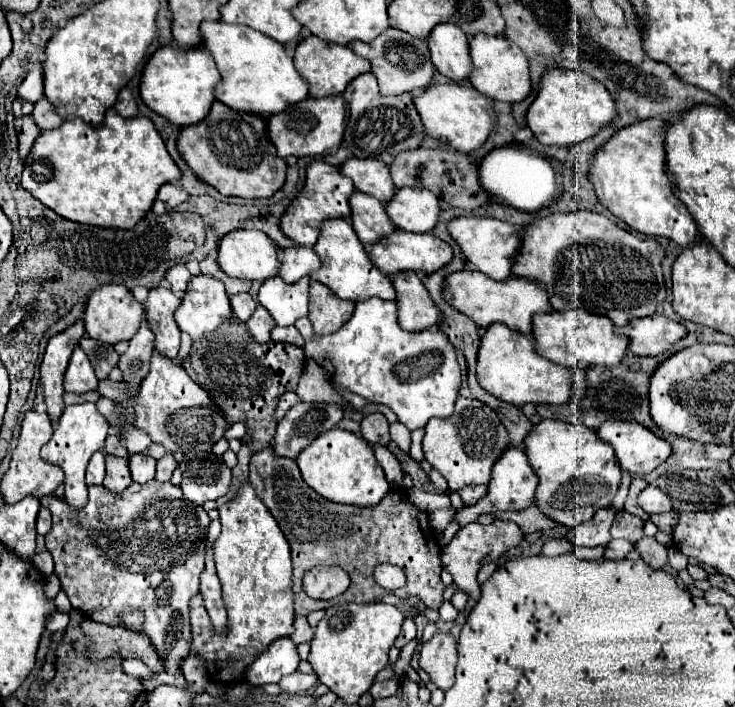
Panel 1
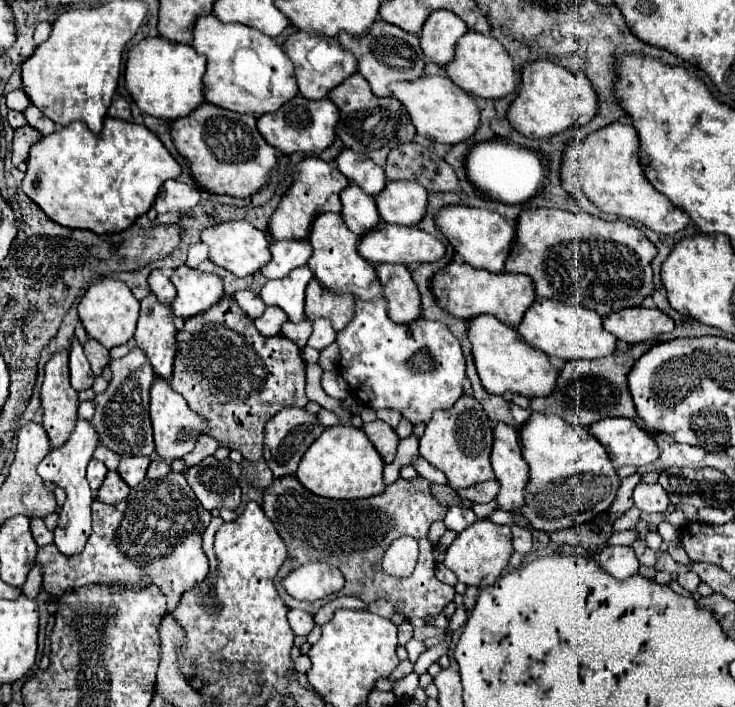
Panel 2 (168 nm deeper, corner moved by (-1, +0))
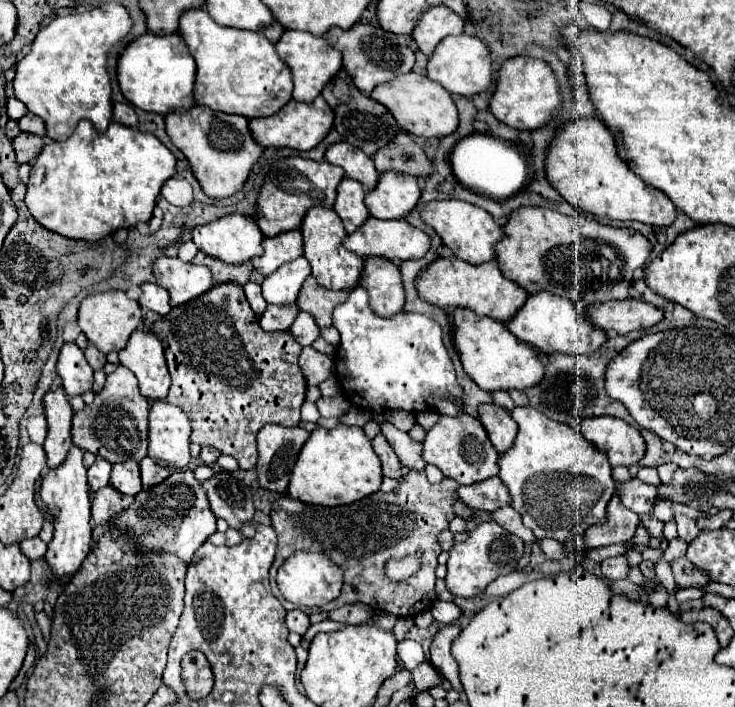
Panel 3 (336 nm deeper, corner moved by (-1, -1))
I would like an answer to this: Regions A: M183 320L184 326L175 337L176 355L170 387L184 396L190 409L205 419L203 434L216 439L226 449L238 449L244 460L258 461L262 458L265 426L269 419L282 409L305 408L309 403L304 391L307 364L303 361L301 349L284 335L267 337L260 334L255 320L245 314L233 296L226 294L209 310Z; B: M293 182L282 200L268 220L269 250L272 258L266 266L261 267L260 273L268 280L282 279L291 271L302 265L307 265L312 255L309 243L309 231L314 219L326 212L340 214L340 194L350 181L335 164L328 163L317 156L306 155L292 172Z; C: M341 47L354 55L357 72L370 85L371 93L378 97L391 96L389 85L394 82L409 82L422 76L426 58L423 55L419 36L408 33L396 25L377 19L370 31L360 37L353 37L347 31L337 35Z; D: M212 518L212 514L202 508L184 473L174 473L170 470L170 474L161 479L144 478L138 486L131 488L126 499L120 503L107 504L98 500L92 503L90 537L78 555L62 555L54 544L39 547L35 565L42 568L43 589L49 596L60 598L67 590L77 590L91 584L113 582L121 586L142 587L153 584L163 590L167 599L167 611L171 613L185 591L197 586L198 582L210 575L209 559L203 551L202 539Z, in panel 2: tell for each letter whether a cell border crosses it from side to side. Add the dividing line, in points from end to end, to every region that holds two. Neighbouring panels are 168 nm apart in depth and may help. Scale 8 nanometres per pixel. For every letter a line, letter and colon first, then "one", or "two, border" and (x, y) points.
A: one
B: two, border (307, 239), (288, 239), (270, 240)
C: one
D: one

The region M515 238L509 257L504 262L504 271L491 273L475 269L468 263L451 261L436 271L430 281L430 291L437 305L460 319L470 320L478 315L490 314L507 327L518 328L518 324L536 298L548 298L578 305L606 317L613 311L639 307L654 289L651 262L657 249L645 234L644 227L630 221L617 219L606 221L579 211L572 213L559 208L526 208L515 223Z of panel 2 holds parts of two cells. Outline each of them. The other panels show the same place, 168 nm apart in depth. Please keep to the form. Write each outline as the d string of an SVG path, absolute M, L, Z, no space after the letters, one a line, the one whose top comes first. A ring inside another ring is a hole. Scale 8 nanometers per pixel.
M526 208L515 223L515 238L509 257L504 262L508 273L528 275L534 282L537 298L548 298L578 305L606 317L613 311L639 307L654 289L651 262L657 249L645 234L644 227L630 221L606 221L579 211L572 213L559 208Z
M451 261L446 267L436 271L429 287L439 308L445 309L454 317L470 320L478 315L490 314L507 327L513 328L518 328L526 310L529 310L537 298L534 282L528 275L508 273L506 270L496 274L456 261Z

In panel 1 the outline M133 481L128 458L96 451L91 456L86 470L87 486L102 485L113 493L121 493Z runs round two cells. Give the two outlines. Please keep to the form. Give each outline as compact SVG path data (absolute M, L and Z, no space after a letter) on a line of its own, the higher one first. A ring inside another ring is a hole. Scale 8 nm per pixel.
M96 451L91 456L86 470L87 486L102 485L106 474L104 451Z
M104 452L106 474L103 486L113 493L121 493L133 481L131 478L128 458L117 457Z

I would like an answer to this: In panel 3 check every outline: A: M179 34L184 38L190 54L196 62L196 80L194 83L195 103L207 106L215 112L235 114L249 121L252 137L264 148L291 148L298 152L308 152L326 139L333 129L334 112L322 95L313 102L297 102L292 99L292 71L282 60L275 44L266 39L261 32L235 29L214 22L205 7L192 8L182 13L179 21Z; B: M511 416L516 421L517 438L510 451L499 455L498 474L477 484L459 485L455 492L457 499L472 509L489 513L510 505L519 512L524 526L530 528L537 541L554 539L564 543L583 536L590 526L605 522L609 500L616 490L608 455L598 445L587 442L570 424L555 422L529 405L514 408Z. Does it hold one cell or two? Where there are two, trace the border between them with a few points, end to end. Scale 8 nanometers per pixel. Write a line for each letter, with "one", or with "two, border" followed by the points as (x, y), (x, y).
A: two, border (291, 99), (272, 115), (253, 117), (249, 121)
B: two, border (497, 474), (510, 496), (510, 504)

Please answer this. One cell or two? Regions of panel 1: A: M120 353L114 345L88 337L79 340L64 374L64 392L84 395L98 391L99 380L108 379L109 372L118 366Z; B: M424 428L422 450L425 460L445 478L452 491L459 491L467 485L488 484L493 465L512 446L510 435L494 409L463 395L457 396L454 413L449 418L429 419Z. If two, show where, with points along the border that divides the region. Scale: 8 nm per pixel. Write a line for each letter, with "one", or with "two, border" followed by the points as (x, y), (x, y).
A: two, border (78, 346), (84, 352), (95, 375), (99, 379)
B: one

